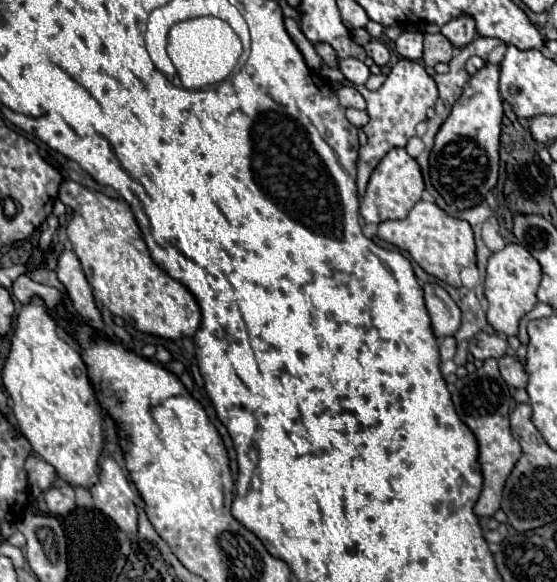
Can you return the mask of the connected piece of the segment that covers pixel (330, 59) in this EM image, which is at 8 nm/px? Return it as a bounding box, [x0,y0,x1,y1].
[316,43,338,67]

